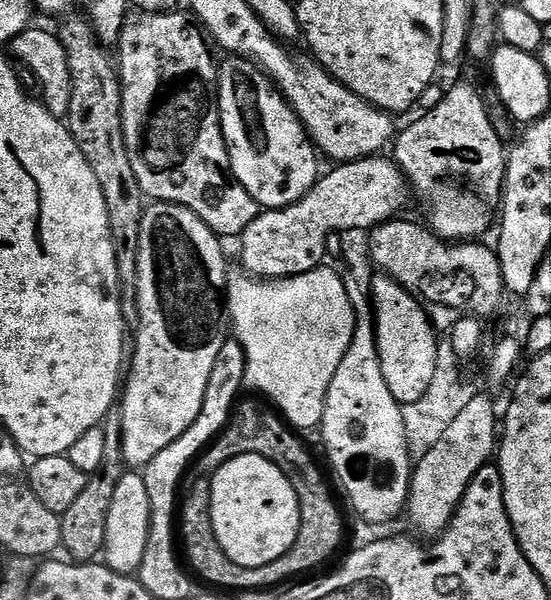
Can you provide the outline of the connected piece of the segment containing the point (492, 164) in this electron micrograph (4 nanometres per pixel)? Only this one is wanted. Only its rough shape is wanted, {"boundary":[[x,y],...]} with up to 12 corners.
{"boundary":[[460,83],[394,139],[431,231],[476,241],[506,143]]}

